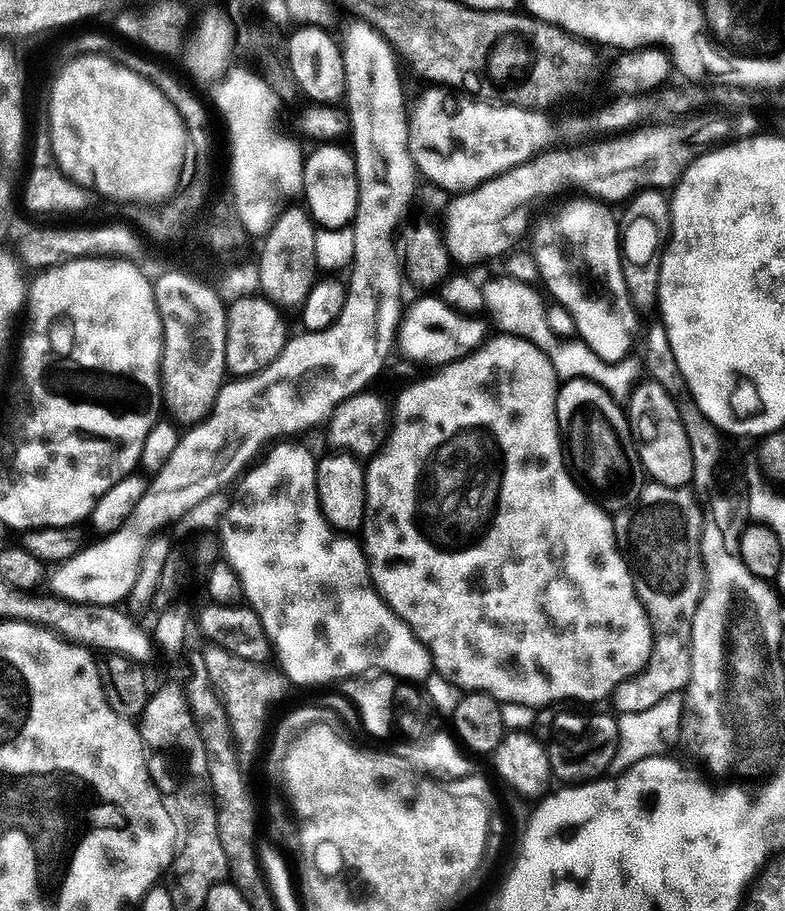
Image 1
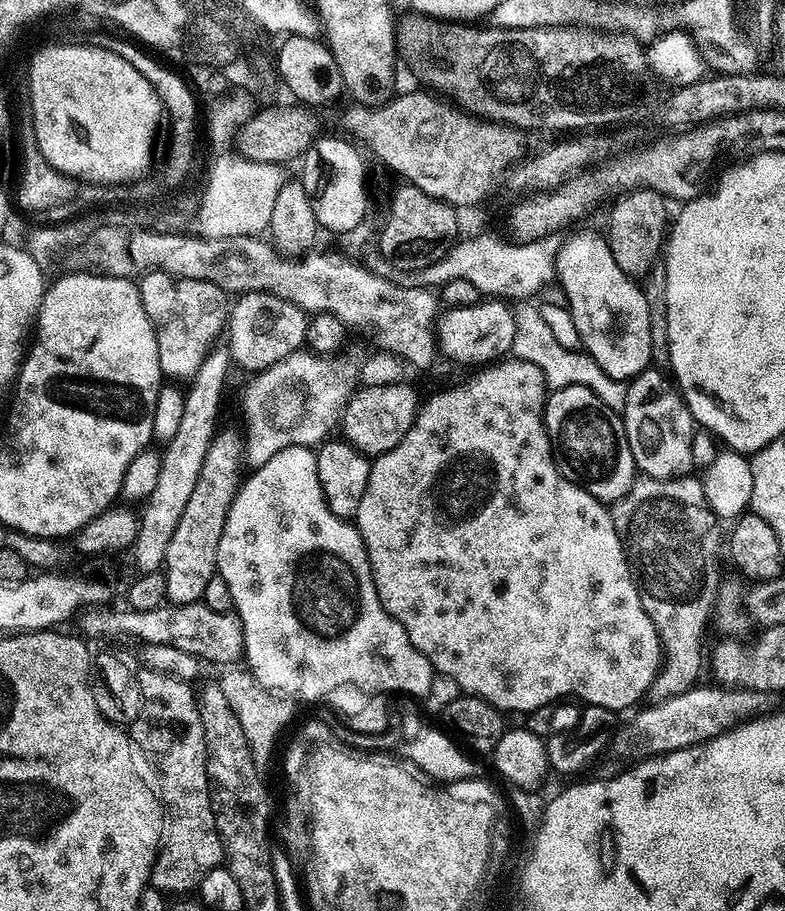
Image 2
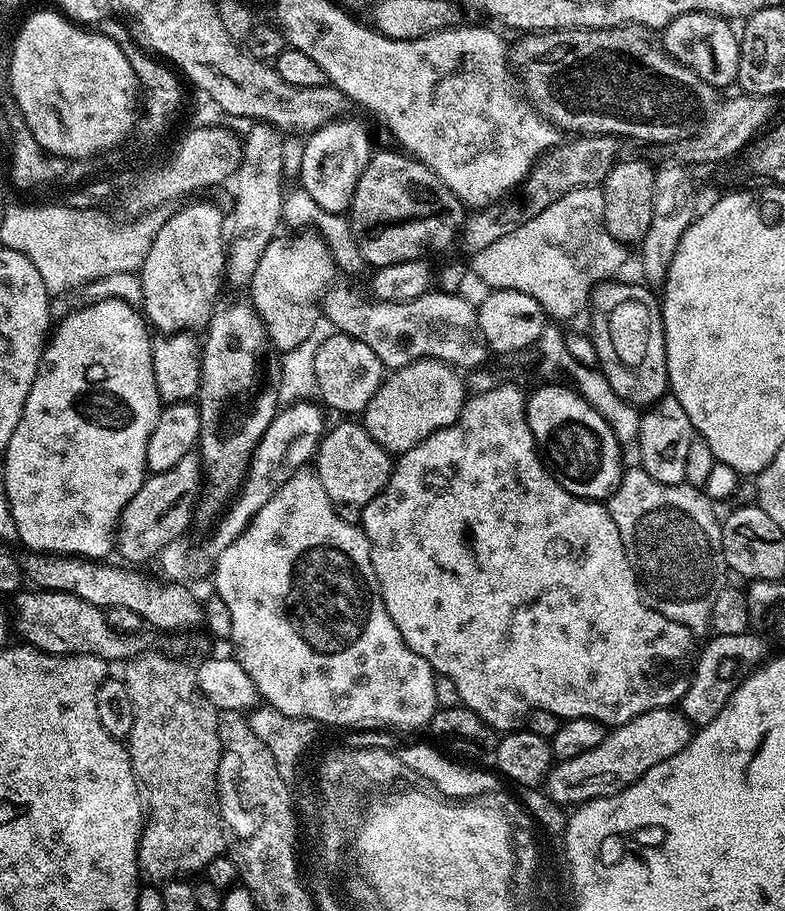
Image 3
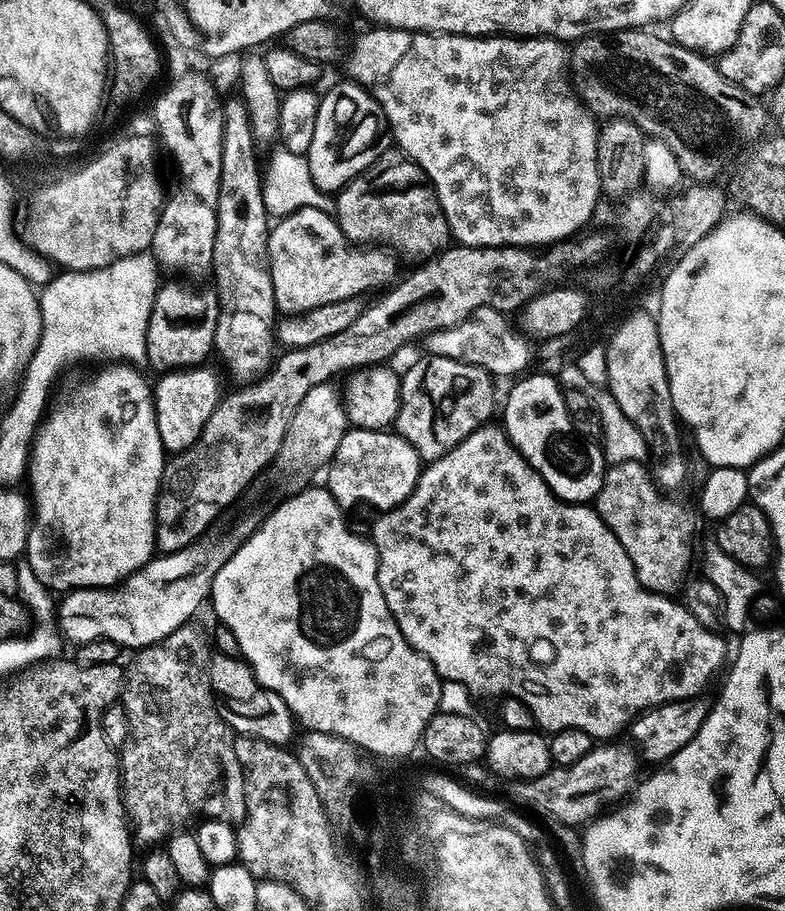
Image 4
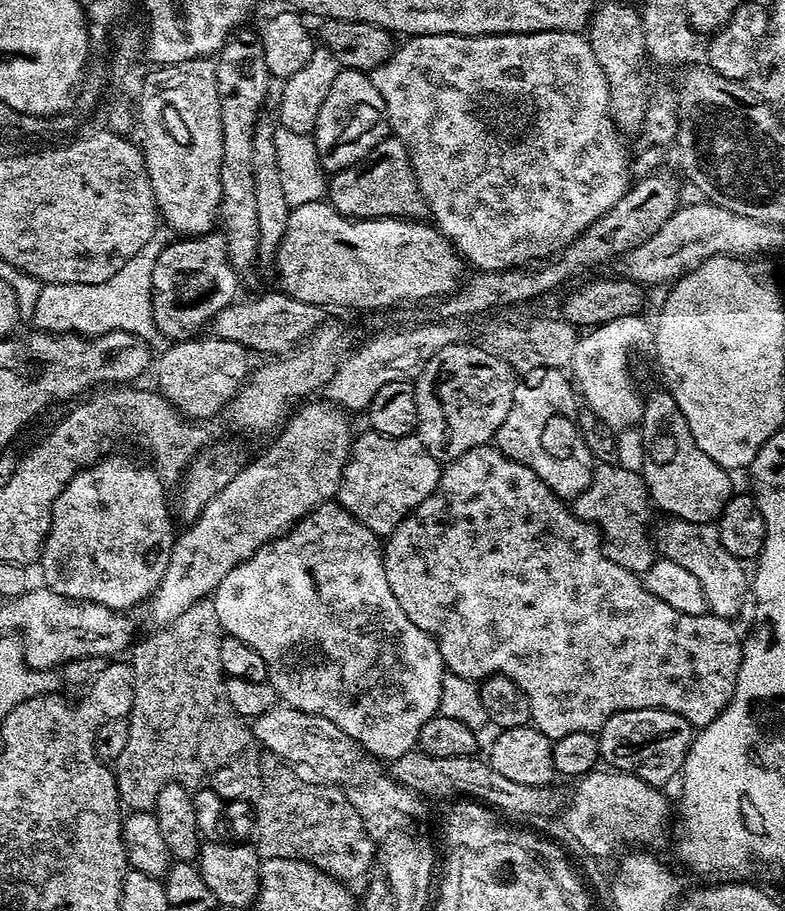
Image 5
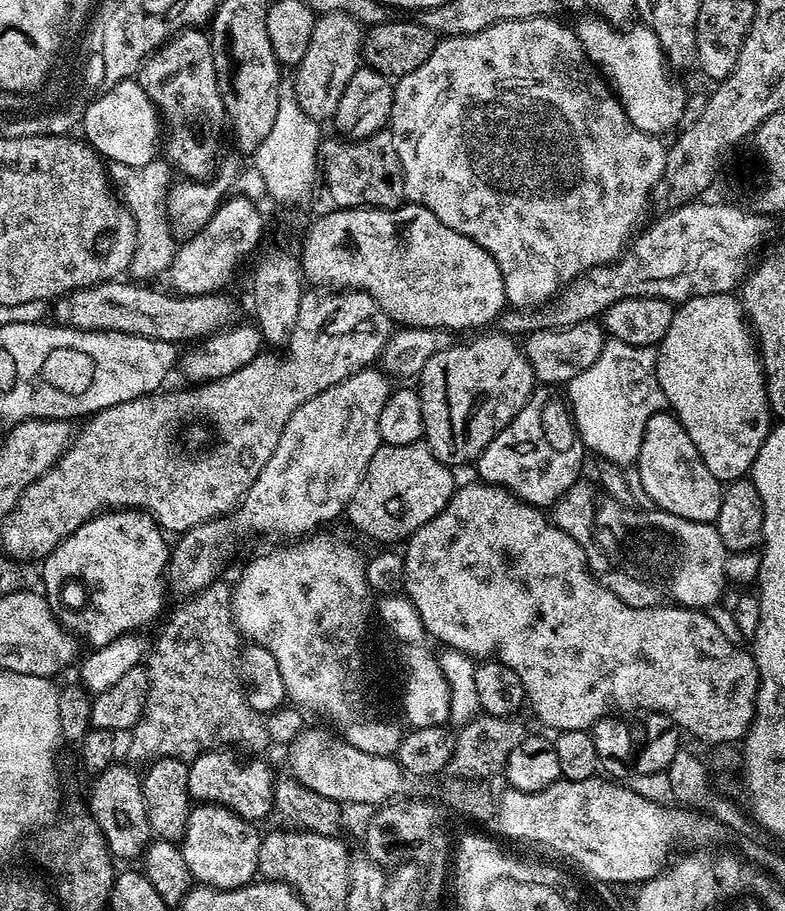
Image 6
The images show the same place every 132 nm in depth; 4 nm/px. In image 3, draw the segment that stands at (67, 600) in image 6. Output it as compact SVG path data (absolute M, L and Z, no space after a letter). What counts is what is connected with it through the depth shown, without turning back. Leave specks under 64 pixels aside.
M102 299L86 303L85 308L76 308L69 316L64 316L55 325L54 331L51 333L50 339L45 343L44 353L40 359L38 366L38 374L34 378L34 382L30 386L30 394L26 398L26 402L22 406L22 418L18 418L18 426L14 426L14 434L10 434L10 442L6 446L6 450L2 453L2 460L4 460L4 469L2 475L5 478L6 494L8 495L9 508L13 514L14 524L17 527L17 534L19 536L19 543L25 544L25 549L28 552L42 552L45 554L55 554L57 556L78 556L85 560L99 560L103 561L105 558L111 557L114 552L114 529L120 522L120 512L130 502L130 498L134 498L134 494L138 494L138 490L144 484L148 467L146 466L146 442L150 442L150 434L154 430L154 422L158 422L158 414L162 407L162 401L158 394L158 386L154 382L154 362L152 361L152 342L153 337L148 336L150 333L149 325L146 323L145 317L133 305L128 304L124 300L117 299Z

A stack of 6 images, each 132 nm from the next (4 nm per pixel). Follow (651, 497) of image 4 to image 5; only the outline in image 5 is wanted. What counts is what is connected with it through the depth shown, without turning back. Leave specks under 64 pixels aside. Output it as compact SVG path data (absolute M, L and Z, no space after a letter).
M597 463L592 470L592 481L580 496L575 497L574 511L579 520L595 525L604 546L604 553L626 570L643 574L654 559L652 540L648 537L648 523L652 520L654 505L648 495L643 475L617 466L615 463Z

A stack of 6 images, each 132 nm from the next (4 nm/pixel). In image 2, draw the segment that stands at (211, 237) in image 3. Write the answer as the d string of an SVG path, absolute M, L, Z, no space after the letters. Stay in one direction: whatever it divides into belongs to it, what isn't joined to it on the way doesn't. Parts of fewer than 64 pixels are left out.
M163 270L141 275L138 287L146 314L156 331L161 373L176 382L191 381L199 367L202 366L208 351L217 340L221 339L222 331L225 329L226 304L224 308L224 299L226 299L226 293L224 289L218 287L217 284L212 284L209 280L182 280L179 276Z

